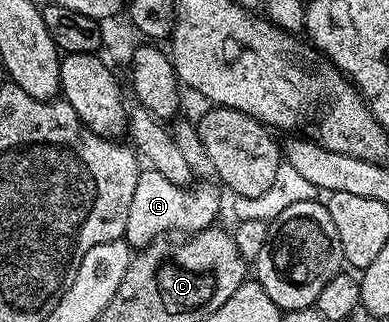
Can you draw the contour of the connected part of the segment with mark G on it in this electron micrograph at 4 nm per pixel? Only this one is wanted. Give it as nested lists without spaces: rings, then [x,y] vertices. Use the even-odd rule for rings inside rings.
[[[141,168],[138,187],[134,187],[134,199],[130,199],[130,212],[126,215],[123,240],[127,241],[133,250],[139,251],[145,249],[151,241],[156,241],[165,235],[201,233],[215,222],[212,220],[220,209],[221,190],[213,185],[196,183],[185,188],[183,185],[170,183],[166,175],[162,175],[154,168]]]

